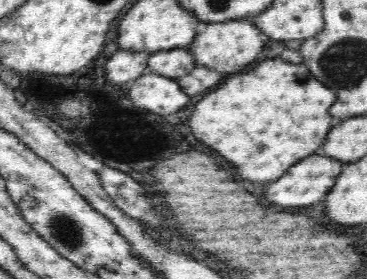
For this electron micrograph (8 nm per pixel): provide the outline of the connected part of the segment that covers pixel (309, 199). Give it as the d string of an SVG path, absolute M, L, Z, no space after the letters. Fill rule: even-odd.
M311 155L297 165L293 165L281 179L277 179L273 185L265 189L265 201L281 207L309 207L317 201L323 201L327 191L333 187L341 173L341 163L335 159L329 159L325 155Z

